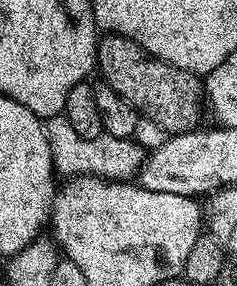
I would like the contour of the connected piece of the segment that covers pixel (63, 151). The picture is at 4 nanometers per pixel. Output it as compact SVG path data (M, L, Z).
M65 115L53 116L45 121L44 127L50 143L50 153L54 159L54 171L62 178L100 176L113 178L118 182L128 182L137 177L148 155L147 149L141 148L133 139L125 140L105 134L96 138L80 138L80 134L72 130Z

